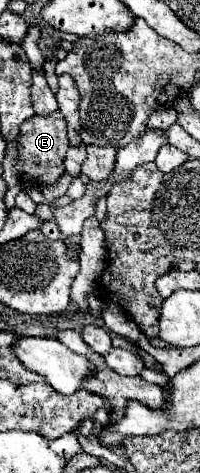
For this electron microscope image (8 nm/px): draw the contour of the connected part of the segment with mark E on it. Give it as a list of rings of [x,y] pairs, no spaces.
[[[53,112],[49,116],[37,116],[35,120],[29,120],[23,124],[23,134],[19,140],[19,178],[23,178],[25,182],[31,182],[35,186],[41,184],[53,184],[61,174],[63,174],[63,158],[65,152],[69,148],[69,140],[67,140],[67,132],[65,132],[65,120],[61,116],[61,112]]]

